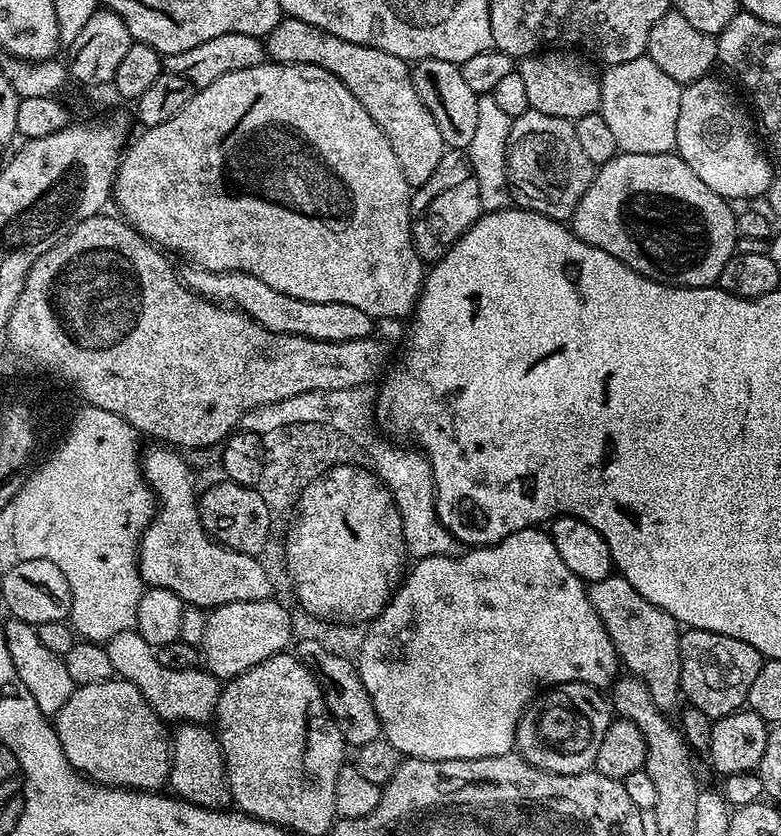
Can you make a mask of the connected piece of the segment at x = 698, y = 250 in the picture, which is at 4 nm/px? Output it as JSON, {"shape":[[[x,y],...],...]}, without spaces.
{"shape":[[[675,151],[663,152],[662,154],[620,152],[614,158],[610,158],[610,162],[597,167],[596,176],[590,182],[590,190],[586,190],[586,194],[582,194],[582,202],[578,202],[576,212],[570,221],[570,228],[582,242],[586,242],[598,250],[606,250],[606,254],[618,258],[618,262],[630,266],[646,278],[656,280],[660,284],[671,284],[674,288],[710,288],[719,281],[722,266],[726,266],[726,262],[730,262],[730,258],[737,253],[737,213],[732,208],[733,205],[723,196],[714,194],[714,190],[710,190],[710,186],[706,186],[706,182],[702,182],[702,178],[698,178],[698,174],[694,174],[694,170],[690,170],[690,166],[686,166],[684,159]]]}

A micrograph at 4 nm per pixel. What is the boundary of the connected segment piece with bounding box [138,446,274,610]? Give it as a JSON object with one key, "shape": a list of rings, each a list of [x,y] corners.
{"shape":[[[156,446],[153,452],[145,451],[142,456],[144,479],[158,497],[158,507],[140,540],[140,579],[148,588],[165,588],[178,594],[185,604],[205,610],[230,602],[273,599],[272,584],[257,560],[217,544],[205,532],[200,521],[198,487],[192,477],[192,468],[179,455],[183,456],[171,447]]]}

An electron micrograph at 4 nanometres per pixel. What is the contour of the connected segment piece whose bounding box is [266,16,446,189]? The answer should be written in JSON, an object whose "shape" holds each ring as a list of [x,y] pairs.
{"shape":[[[293,16],[281,18],[278,26],[268,32],[266,56],[277,64],[309,64],[334,74],[334,78],[338,78],[338,82],[366,106],[366,114],[370,114],[370,118],[378,122],[382,134],[386,134],[398,158],[398,166],[402,166],[402,174],[406,174],[406,182],[417,189],[434,174],[446,145],[438,130],[438,122],[434,122],[434,114],[426,110],[422,98],[418,98],[418,90],[414,90],[409,61],[386,54],[386,50],[346,42]]]}

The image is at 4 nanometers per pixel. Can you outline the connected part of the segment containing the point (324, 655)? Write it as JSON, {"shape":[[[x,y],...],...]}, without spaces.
{"shape":[[[299,640],[295,641],[294,654],[316,675],[328,712],[336,719],[345,745],[357,749],[366,742],[381,739],[380,719],[370,702],[370,694],[366,694],[359,667],[353,661],[351,664],[346,657],[331,652],[320,640]]]}

